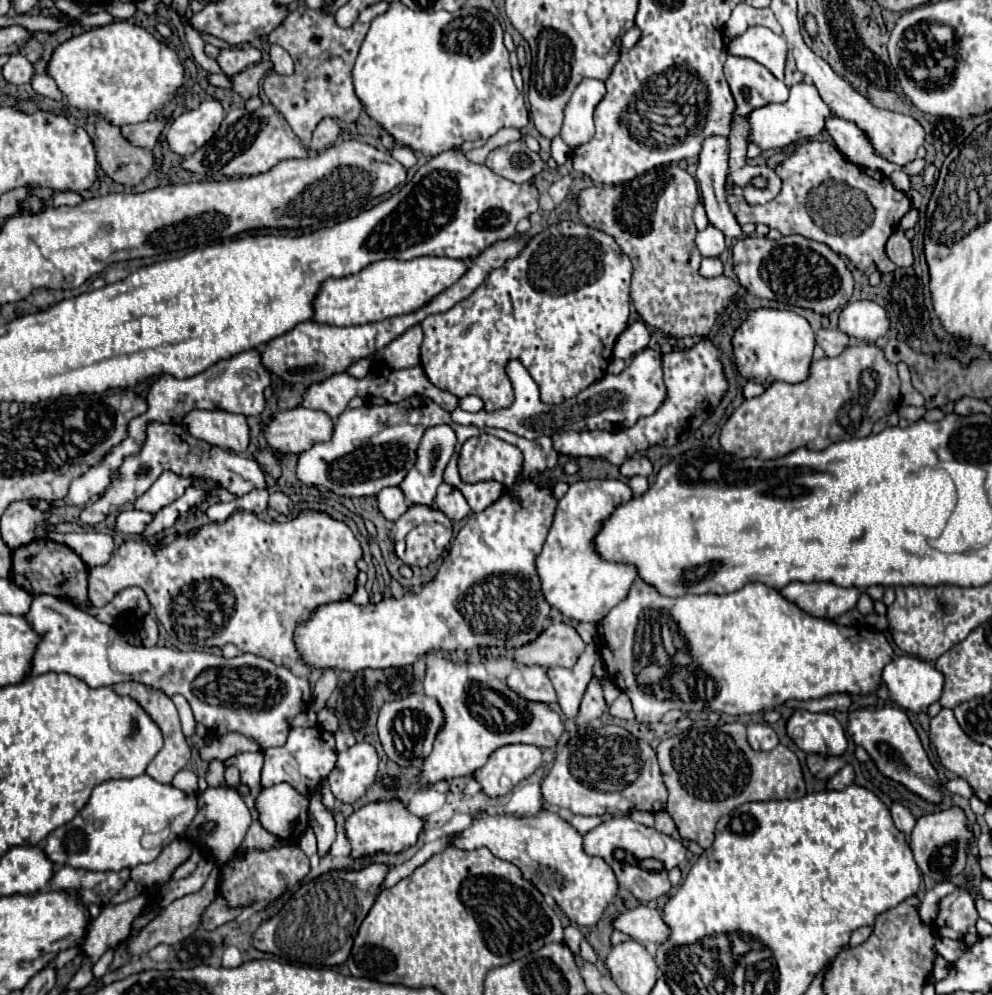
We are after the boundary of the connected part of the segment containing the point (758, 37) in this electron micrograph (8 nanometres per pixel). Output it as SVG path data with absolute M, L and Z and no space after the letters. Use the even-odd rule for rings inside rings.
M758 25L748 27L728 45L728 53L754 59L762 63L774 77L784 79L784 61L788 45L780 35L772 33L768 27L758 27Z

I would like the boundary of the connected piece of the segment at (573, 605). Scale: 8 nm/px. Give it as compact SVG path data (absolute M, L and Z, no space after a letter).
M590 479L576 481L568 487L566 495L558 499L554 521L542 553L536 559L536 571L542 583L542 595L552 609L558 609L572 621L590 621L606 617L626 595L636 579L632 565L608 563L594 551L594 535L600 531L600 523L610 517L618 503L632 499L632 491L620 479Z

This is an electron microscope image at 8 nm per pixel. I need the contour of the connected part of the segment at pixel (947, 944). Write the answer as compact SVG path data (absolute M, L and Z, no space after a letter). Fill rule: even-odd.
M938 939L936 941L936 953L940 957L944 957L948 963L958 961L964 951L966 951L966 943L964 941L954 941L954 939Z

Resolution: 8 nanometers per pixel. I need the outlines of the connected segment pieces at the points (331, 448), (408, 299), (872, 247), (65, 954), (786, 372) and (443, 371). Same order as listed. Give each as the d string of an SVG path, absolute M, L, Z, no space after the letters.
M412 401L346 409L338 417L330 441L316 443L298 457L298 479L306 485L328 487L346 497L376 495L382 487L400 485L416 463L416 447L426 431L420 423L414 423L420 421L422 409L422 405L412 405Z
M418 257L410 261L400 259L382 259L378 263L370 263L358 271L358 275L348 275L342 279L326 279L314 297L314 315L312 321L352 327L364 325L372 321L382 321L394 315L404 315L420 309L432 297L448 289L466 273L466 263L448 257Z
M806 141L798 145L774 171L782 179L782 191L766 205L748 205L742 199L742 189L726 183L726 201L740 225L764 223L782 235L800 233L826 243L838 255L846 255L860 271L868 269L868 261L876 263L880 273L896 269L886 257L884 245L912 205L908 195L894 189L888 177L880 171L870 175L870 171L846 161L828 141Z
M80 945L78 947L68 947L66 951L60 951L58 957L56 957L56 969L64 967L68 961L72 961L78 955L78 951L80 951Z
M750 309L746 319L732 333L732 353L738 373L762 385L772 385L776 381L784 383L800 383L810 373L812 351L816 335L810 323L794 311L782 309Z
M560 221L532 237L516 259L490 271L488 283L484 281L472 297L456 303L446 313L428 315L420 323L424 331L422 369L438 389L458 397L478 395L484 401L484 411L496 411L510 407L514 401L504 367L510 359L520 359L534 377L542 403L560 405L604 377L612 361L612 347L628 327L630 277L632 263L610 235L580 223Z

